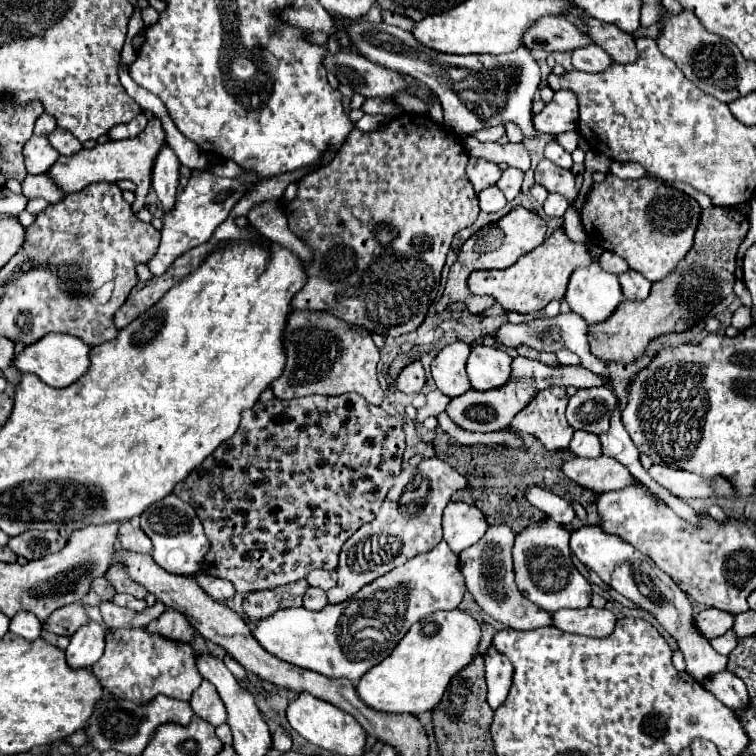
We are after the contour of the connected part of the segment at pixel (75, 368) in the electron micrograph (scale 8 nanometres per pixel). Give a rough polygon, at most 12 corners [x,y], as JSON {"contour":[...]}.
{"contour":[[46,334],[16,358],[54,388],[74,384],[90,366],[90,346]]}

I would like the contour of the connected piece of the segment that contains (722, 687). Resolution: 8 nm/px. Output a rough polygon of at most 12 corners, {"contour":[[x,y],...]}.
{"contour":[[720,672],[706,688],[728,708],[744,710],[750,698],[744,682]]}

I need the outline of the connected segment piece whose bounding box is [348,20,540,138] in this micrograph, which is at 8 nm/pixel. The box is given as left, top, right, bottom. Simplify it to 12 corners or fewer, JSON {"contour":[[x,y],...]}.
{"contour":[[390,24],[348,26],[370,62],[428,84],[458,136],[534,138],[528,48],[442,54]]}

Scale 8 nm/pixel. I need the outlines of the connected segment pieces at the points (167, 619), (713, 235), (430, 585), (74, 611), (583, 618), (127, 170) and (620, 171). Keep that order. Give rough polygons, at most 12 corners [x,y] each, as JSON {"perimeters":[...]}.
{"perimeters":[[[166,608],[148,624],[150,634],[190,642],[194,628],[182,612]],[[702,212],[694,246],[642,302],[588,326],[590,352],[632,364],[732,292],[748,220]],[[448,544],[320,612],[254,622],[272,656],[360,676],[462,602]],[[80,602],[54,610],[44,630],[72,636],[90,618]],[[606,608],[558,610],[552,622],[568,634],[606,638],[616,616]],[[152,116],[138,138],[108,140],[60,156],[52,180],[66,192],[92,182],[132,180],[136,214],[146,204],[158,148]],[[612,162],[610,172],[618,178],[646,176],[640,164]]]}

